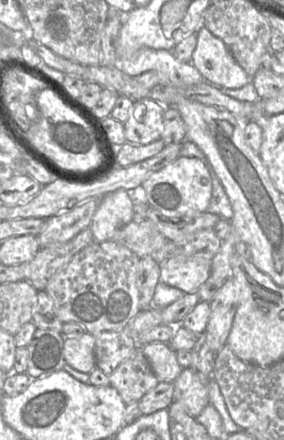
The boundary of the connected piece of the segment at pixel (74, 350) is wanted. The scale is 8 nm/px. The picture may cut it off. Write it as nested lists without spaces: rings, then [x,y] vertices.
[[[93,334],[79,337],[65,337],[63,355],[67,365],[83,372],[90,373],[96,368],[95,339]]]

